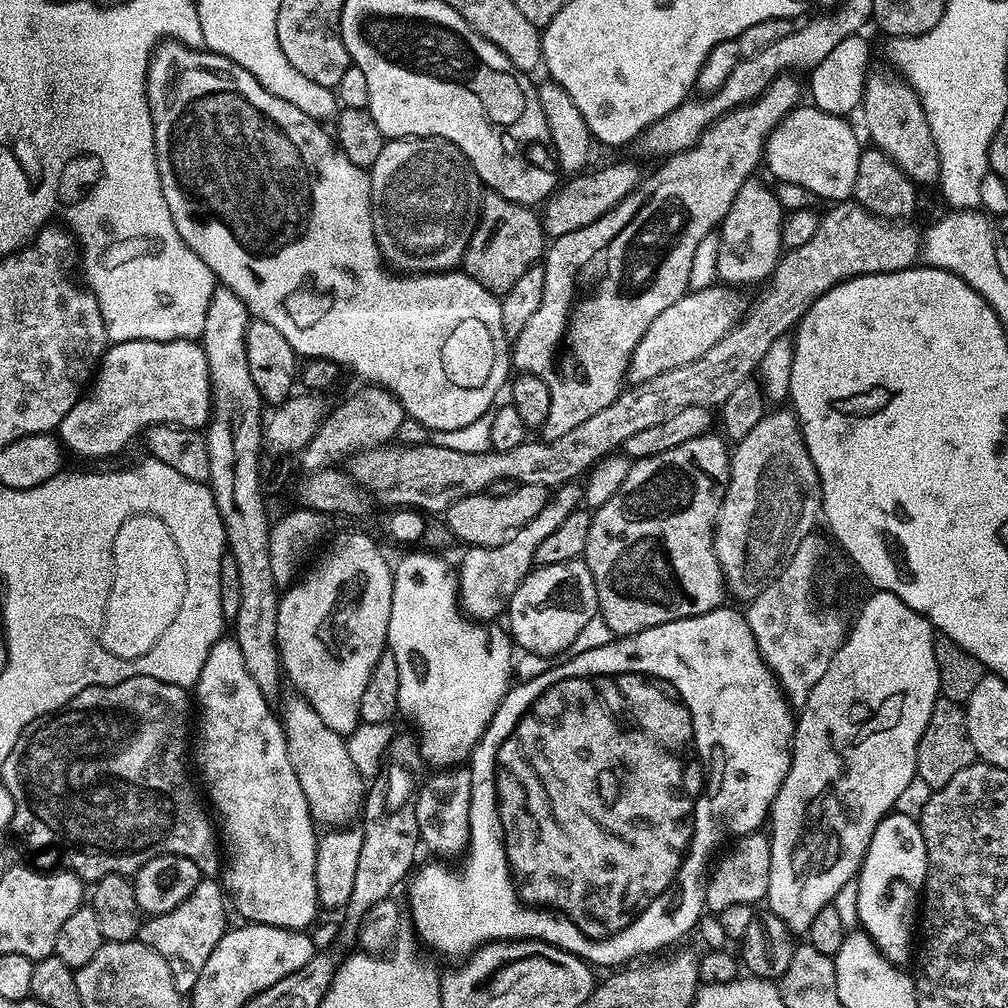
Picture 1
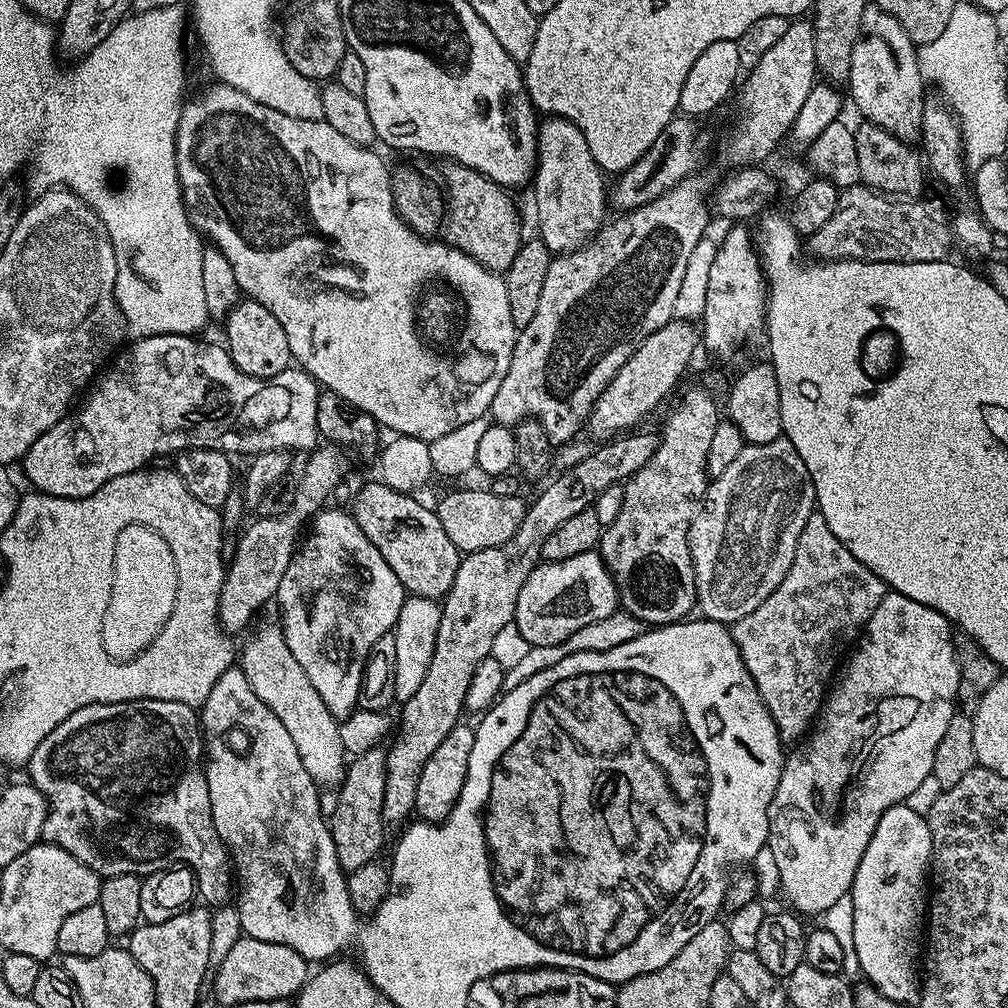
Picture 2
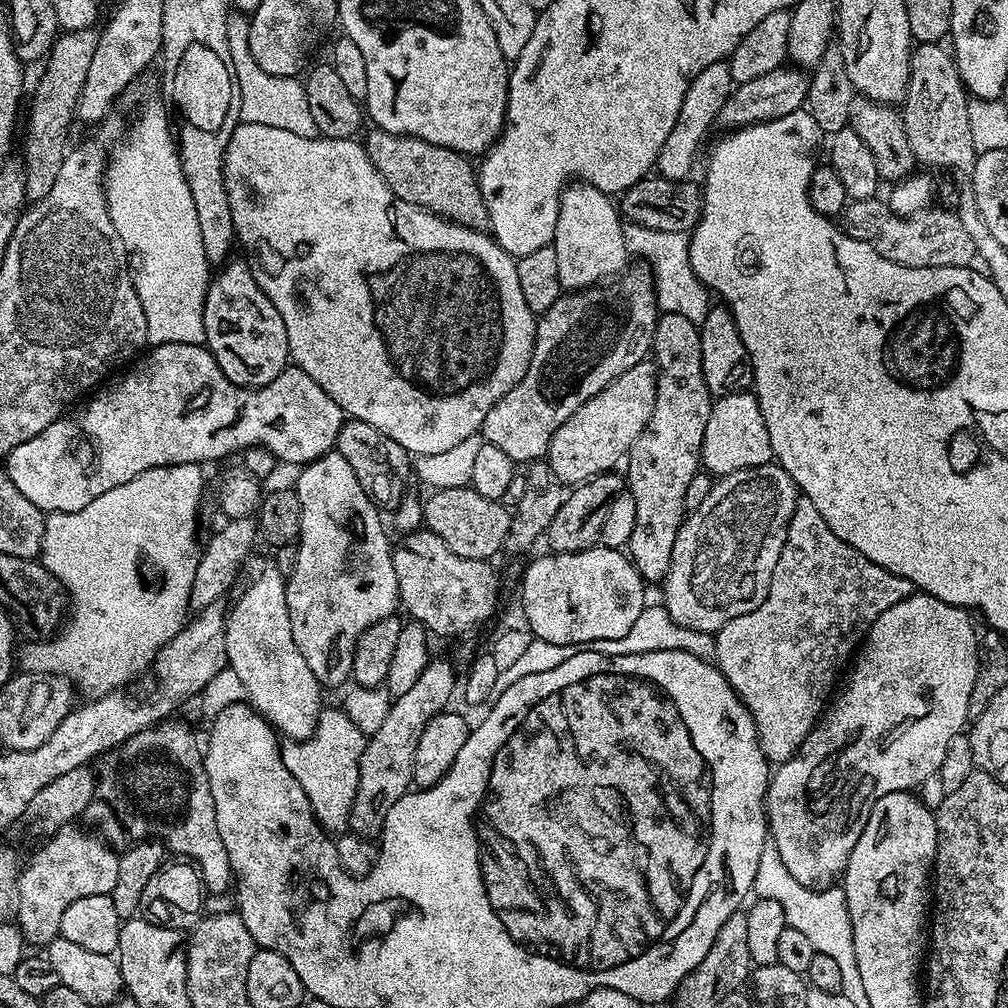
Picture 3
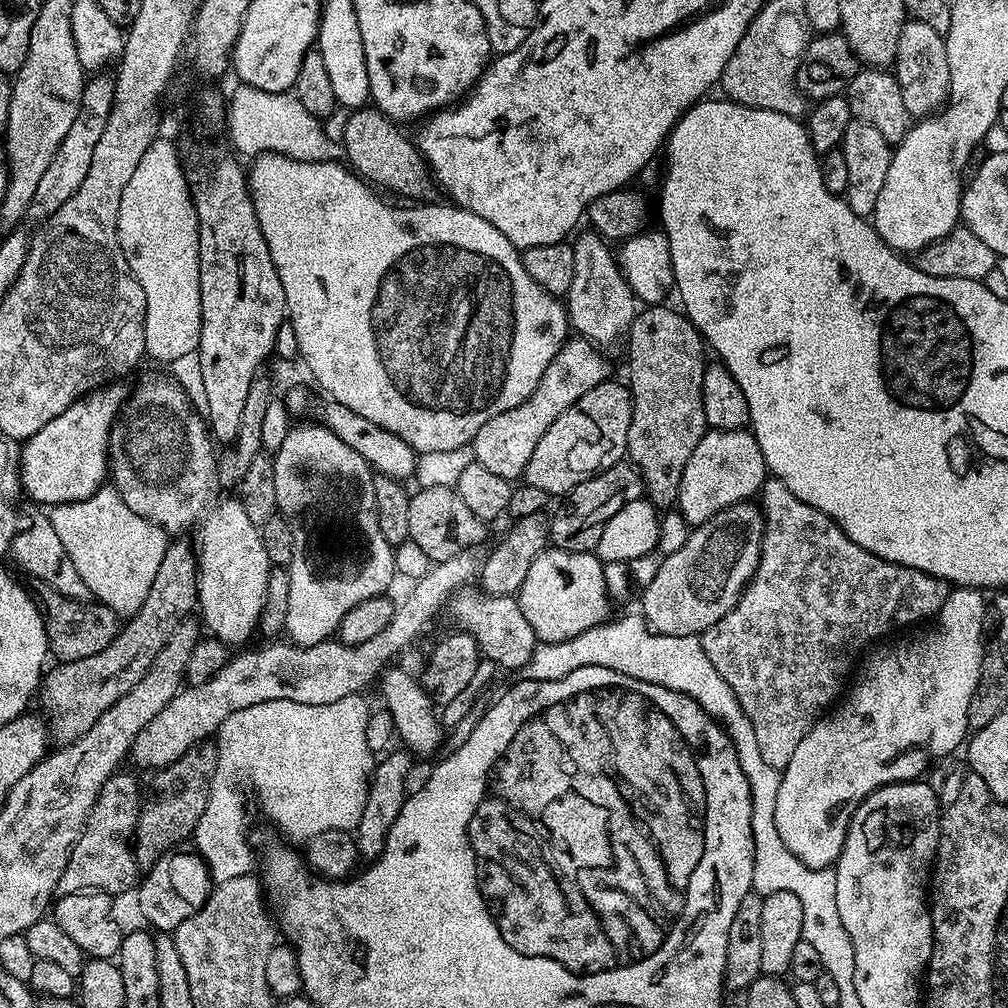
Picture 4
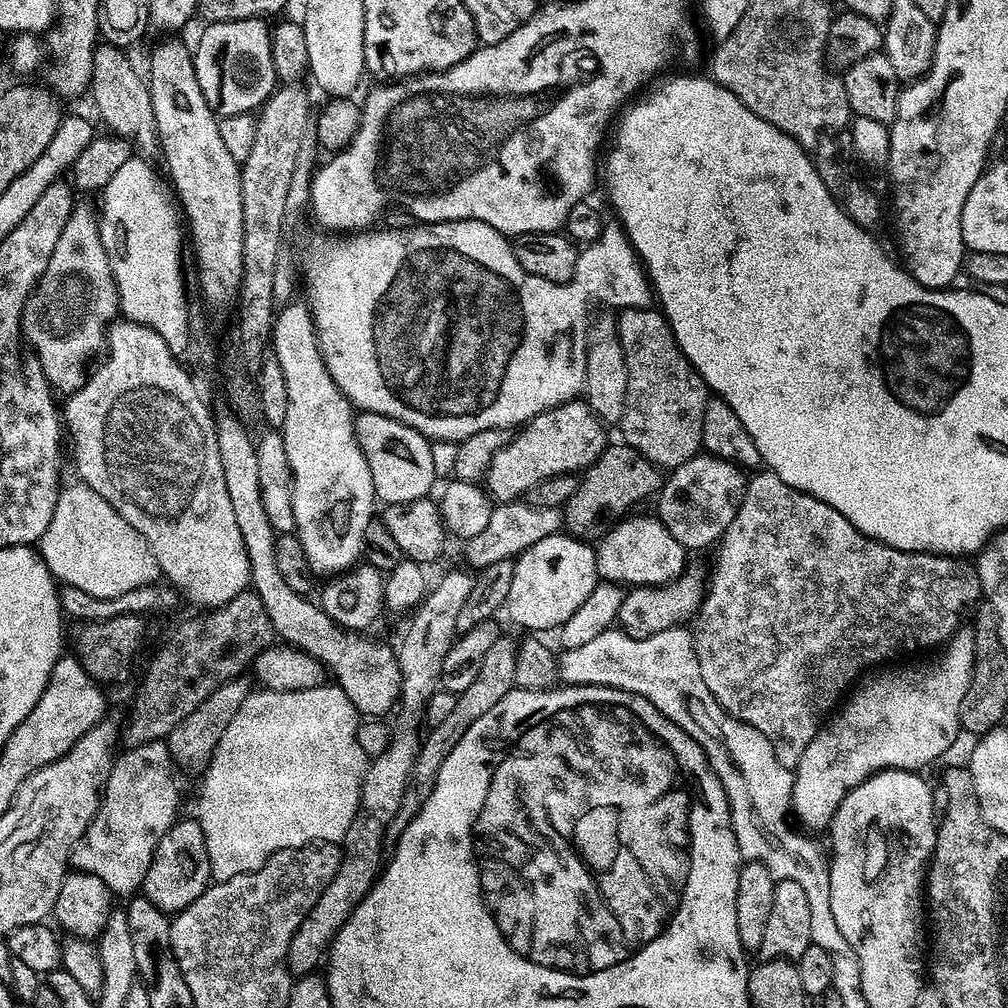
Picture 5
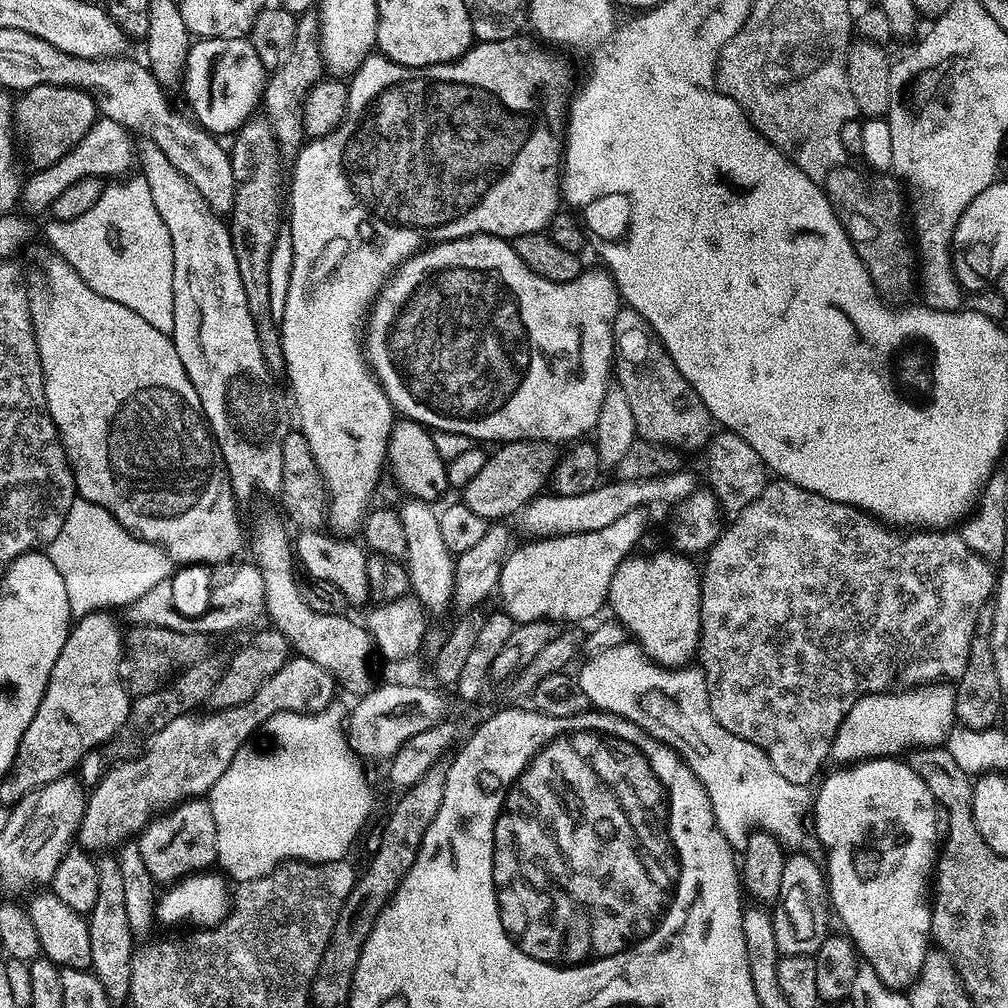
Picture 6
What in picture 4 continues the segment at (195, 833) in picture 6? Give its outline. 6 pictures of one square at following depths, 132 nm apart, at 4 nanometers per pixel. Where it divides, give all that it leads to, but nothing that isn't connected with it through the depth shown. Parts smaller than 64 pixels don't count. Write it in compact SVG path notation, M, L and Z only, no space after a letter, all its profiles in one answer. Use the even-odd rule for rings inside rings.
M173 850L158 858L158 862L147 869L145 876L148 877L145 880L143 877L138 884L140 912L154 927L160 928L156 930L175 930L179 924L186 922L186 918L190 918L199 908L204 907L214 887L208 865L204 863L199 852L180 851Z

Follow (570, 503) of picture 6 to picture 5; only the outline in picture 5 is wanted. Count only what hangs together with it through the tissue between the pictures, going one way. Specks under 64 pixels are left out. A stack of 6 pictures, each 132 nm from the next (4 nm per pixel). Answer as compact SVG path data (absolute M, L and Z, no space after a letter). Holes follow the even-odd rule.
M500 502L492 509L490 523L463 545L464 556L473 564L473 569L479 570L494 562L512 560L522 555L530 550L530 546L534 546L534 542L542 542L542 538L557 535L561 528L561 509L530 506L523 502Z

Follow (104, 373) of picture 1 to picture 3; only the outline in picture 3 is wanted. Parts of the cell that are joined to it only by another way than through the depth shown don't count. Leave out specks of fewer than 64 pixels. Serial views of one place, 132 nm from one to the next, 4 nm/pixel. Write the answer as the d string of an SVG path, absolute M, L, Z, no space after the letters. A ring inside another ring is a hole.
M160 344L153 347L151 351L141 355L127 369L129 372L117 384L112 384L109 388L101 387L91 397L93 400L81 410L80 421L73 428L71 415L65 414L50 426L46 426L46 430L42 430L42 434L22 442L22 446L14 446L14 450L6 457L6 464L8 464L6 465L6 471L10 482L14 482L14 486L18 486L20 493L26 498L30 498L30 502L34 502L34 506L38 506L41 512L45 514L49 512L77 512L86 506L90 506L90 502L94 502L94 498L106 494L106 490L114 490L114 486L122 486L138 474L142 474L151 468L166 468L170 464L198 464L204 466L207 465L207 460L220 460L223 456L230 455L231 452L240 454L245 449L264 449L275 456L277 461L284 463L285 460L288 464L303 466L312 463L320 456L327 456L329 452L335 449L339 430L346 421L344 411L328 397L326 390L322 390L322 386L318 386L318 382L314 382L314 378L310 378L310 374L306 374L302 369L289 366L278 374L278 378L274 378L266 386L261 388L238 388L224 377L222 370L207 347L198 344Z

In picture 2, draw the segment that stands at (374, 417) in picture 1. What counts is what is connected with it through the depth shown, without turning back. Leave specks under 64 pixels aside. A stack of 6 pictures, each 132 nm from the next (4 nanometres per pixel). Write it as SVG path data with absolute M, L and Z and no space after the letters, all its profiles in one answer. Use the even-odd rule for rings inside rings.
M329 442L314 448L305 459L307 462L304 466L304 476L297 479L293 504L289 510L280 515L257 517L258 520L252 524L250 522L239 535L235 558L225 569L223 586L219 594L219 610L217 612L220 627L228 635L235 636L235 634L240 633L249 624L256 610L275 597L278 585L282 582L282 577L286 574L286 569L295 556L298 546L298 539L296 540L296 538L300 532L299 529L304 522L306 524L321 511L321 508L328 502L326 500L330 494L339 486L347 474L350 468L350 460L347 454L349 453L342 446Z

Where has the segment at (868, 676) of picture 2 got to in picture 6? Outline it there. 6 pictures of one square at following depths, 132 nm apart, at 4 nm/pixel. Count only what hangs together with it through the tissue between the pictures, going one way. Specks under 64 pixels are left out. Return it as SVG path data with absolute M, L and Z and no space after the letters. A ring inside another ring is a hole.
M933 682L907 690L871 692L850 706L842 726L838 726L831 759L863 762L896 758L909 750L940 746L947 741L948 733L956 723L956 689L951 683Z

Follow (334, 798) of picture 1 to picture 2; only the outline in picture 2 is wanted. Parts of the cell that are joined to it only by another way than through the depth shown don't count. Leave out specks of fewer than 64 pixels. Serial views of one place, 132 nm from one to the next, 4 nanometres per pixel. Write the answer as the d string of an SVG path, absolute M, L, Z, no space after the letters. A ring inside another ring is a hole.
M279 623L264 624L244 644L244 653L239 653L238 666L246 674L246 682L254 686L254 694L274 710L274 718L286 726L294 747L298 750L298 758L302 758L302 766L306 766L306 774L315 780L317 785L339 785L344 778L346 767L346 751L340 737L340 724L337 717L326 710L326 702L314 690L310 678L306 678L306 670L298 666L294 654L290 654L290 646L286 646L284 630Z

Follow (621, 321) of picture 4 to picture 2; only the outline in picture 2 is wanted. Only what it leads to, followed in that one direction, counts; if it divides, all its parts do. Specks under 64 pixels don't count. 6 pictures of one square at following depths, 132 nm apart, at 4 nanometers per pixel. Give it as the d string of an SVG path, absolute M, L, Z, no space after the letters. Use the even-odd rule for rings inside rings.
M549 115L548 120L539 125L536 134L538 159L534 173L536 184L536 216L540 219L539 239L544 241L553 254L570 252L581 242L596 235L605 223L606 208L605 173L594 162L590 146L574 126L572 120Z

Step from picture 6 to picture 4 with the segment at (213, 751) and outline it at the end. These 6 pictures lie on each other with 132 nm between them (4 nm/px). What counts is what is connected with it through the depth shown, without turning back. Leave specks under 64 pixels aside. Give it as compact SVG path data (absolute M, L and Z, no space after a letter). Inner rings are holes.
M117 770L104 784L98 794L92 813L84 826L72 854L68 857L68 865L60 879L59 891L69 896L81 890L103 890L109 894L124 892L135 885L138 880L138 865L133 848L136 823L140 817L142 796L136 780L125 770Z

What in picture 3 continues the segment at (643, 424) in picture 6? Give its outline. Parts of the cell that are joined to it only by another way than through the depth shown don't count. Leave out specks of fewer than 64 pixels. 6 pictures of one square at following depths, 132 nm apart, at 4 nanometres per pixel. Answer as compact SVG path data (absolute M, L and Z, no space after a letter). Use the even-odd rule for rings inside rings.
M663 313L656 321L651 355L656 365L654 414L650 414L650 422L646 422L642 434L638 434L634 446L626 457L626 465L628 464L626 490L634 498L634 530L630 530L626 552L644 581L660 582L668 573L670 558L674 550L674 538L678 534L680 525L686 519L684 506L686 488L690 485L690 480L702 468L703 435L706 433L706 422L710 416L714 397L706 386L706 378L702 374L700 330L698 325L689 318L684 318L680 314Z

